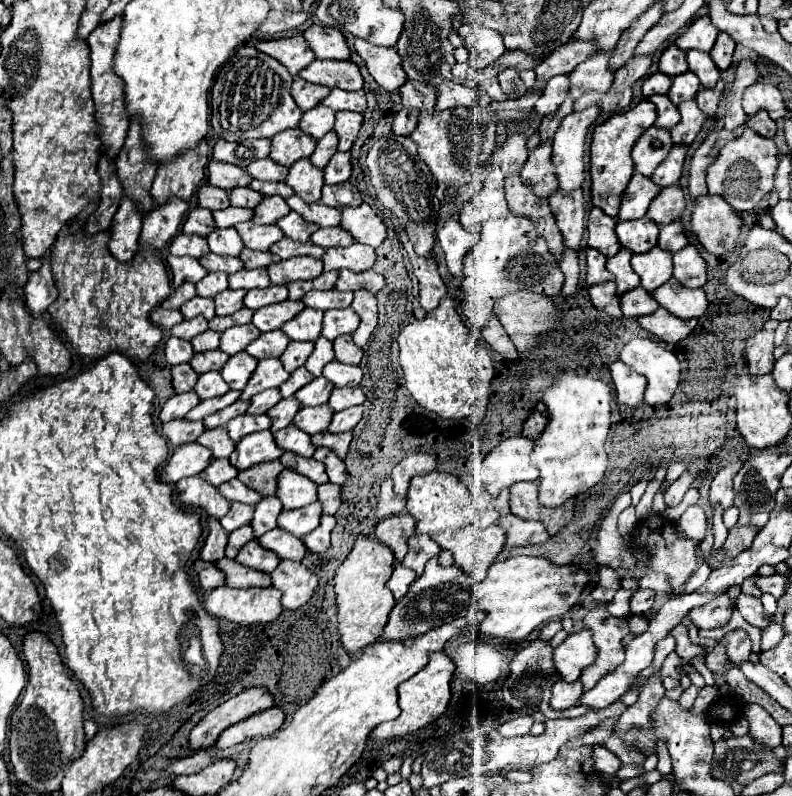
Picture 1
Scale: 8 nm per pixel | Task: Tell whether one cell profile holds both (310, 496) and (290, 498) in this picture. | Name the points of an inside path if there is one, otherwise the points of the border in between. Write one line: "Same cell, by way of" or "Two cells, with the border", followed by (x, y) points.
Same cell, by way of (300, 498)

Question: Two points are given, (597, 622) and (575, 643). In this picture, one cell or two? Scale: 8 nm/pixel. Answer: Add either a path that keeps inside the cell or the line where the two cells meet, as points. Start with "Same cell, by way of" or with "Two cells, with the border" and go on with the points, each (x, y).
Two cells, with the border (580, 679), (582, 672), (588, 666), (591, 666), (597, 658), (597, 646), (593, 641), (593, 632), (587, 628)

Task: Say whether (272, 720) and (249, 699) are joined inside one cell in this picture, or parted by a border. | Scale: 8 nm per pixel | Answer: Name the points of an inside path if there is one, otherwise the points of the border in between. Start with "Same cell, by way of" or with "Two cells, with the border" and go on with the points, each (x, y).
Two cells, with the border (214, 749), (220, 734), (224, 730), (246, 718), (252, 717), (258, 712), (265, 712), (270, 708), (277, 707)

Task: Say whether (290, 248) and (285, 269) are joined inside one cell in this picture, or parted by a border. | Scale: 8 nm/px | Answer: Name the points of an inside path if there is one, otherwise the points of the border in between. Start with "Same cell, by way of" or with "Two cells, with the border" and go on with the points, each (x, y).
Two cells, with the border (281, 259), (289, 260), (290, 258), (298, 256), (313, 256), (314, 258), (322, 259)

